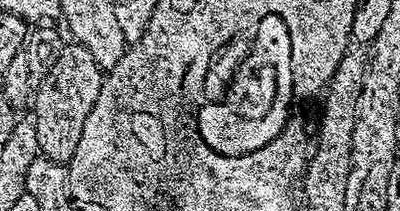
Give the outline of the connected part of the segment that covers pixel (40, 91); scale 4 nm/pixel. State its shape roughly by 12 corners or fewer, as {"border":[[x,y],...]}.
{"border":[[64,45],[33,94],[42,157],[70,163],[105,72]]}

